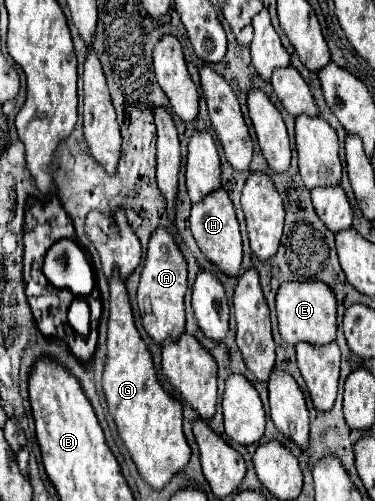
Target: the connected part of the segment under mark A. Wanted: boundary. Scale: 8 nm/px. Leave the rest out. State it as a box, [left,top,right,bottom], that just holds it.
[137,228,187,346]

